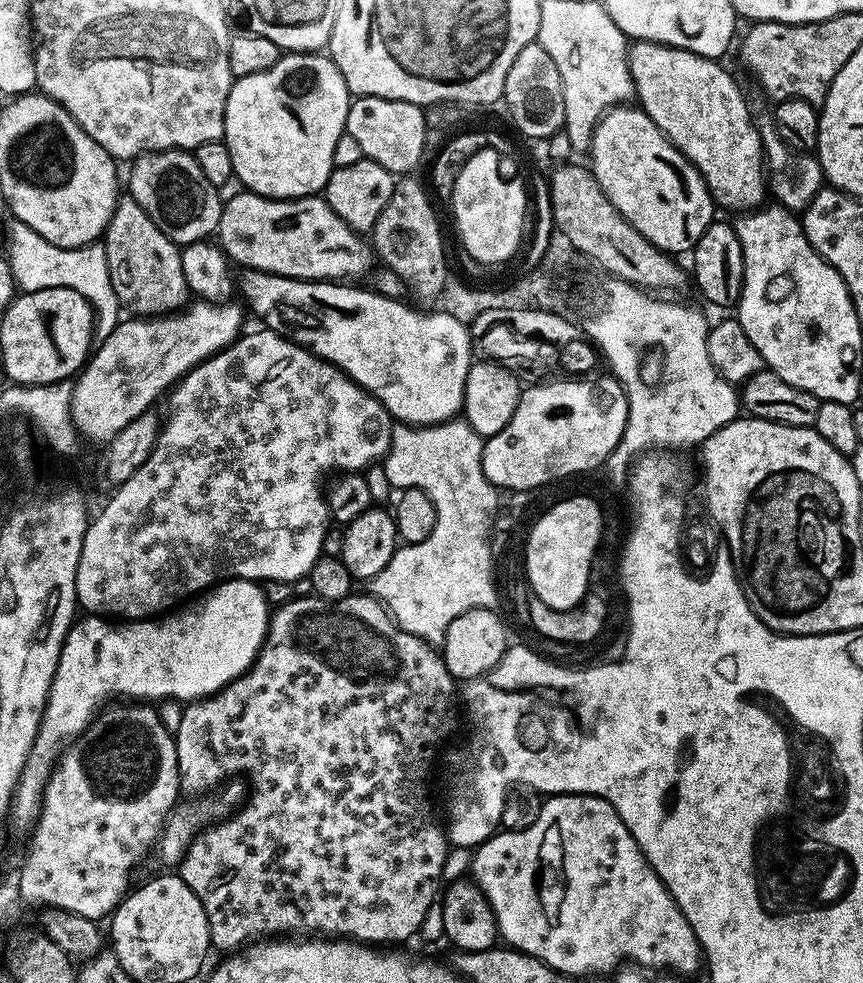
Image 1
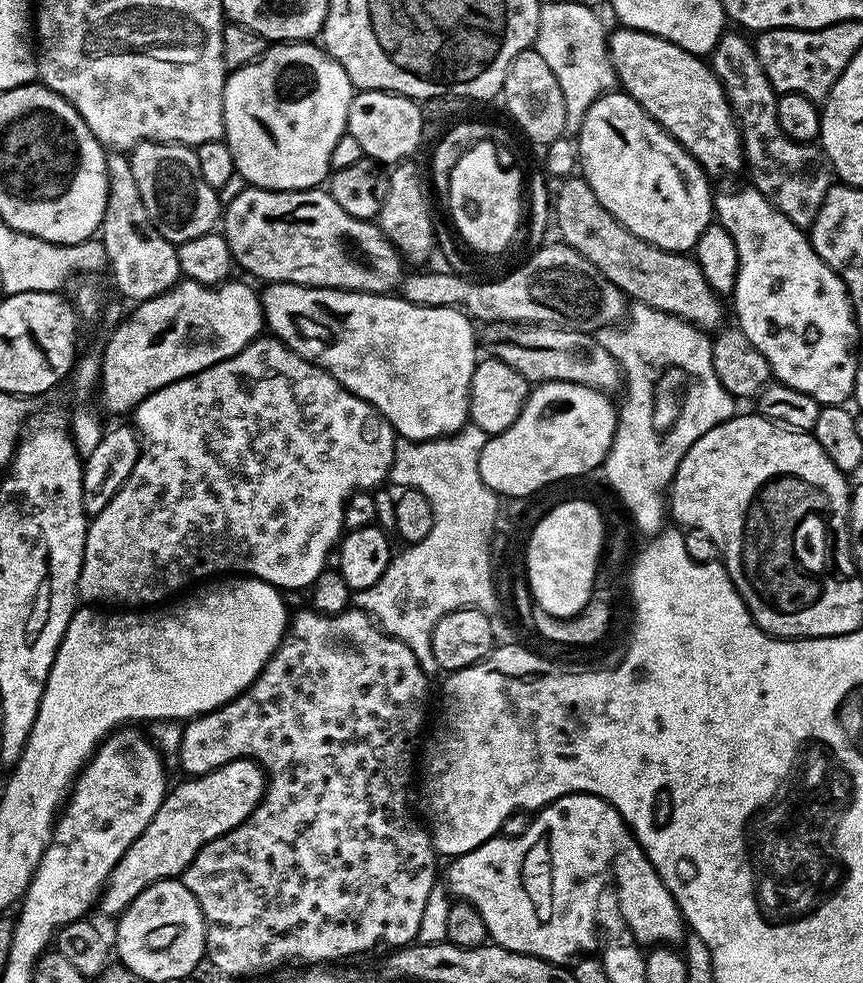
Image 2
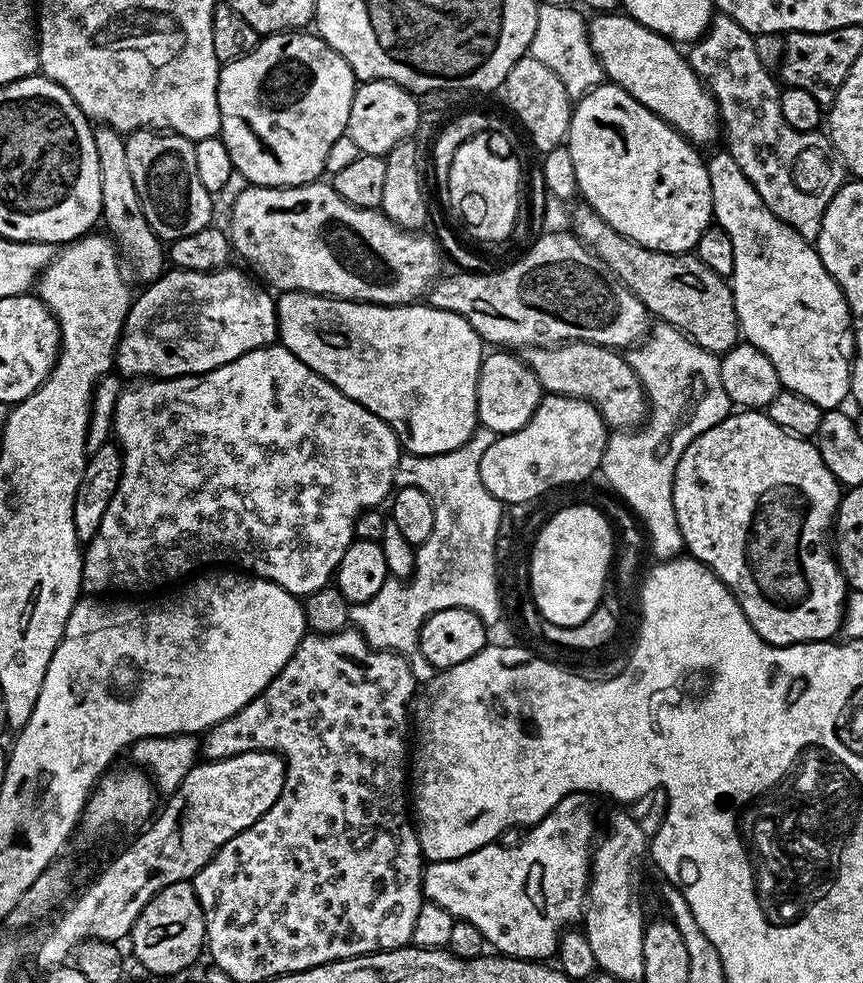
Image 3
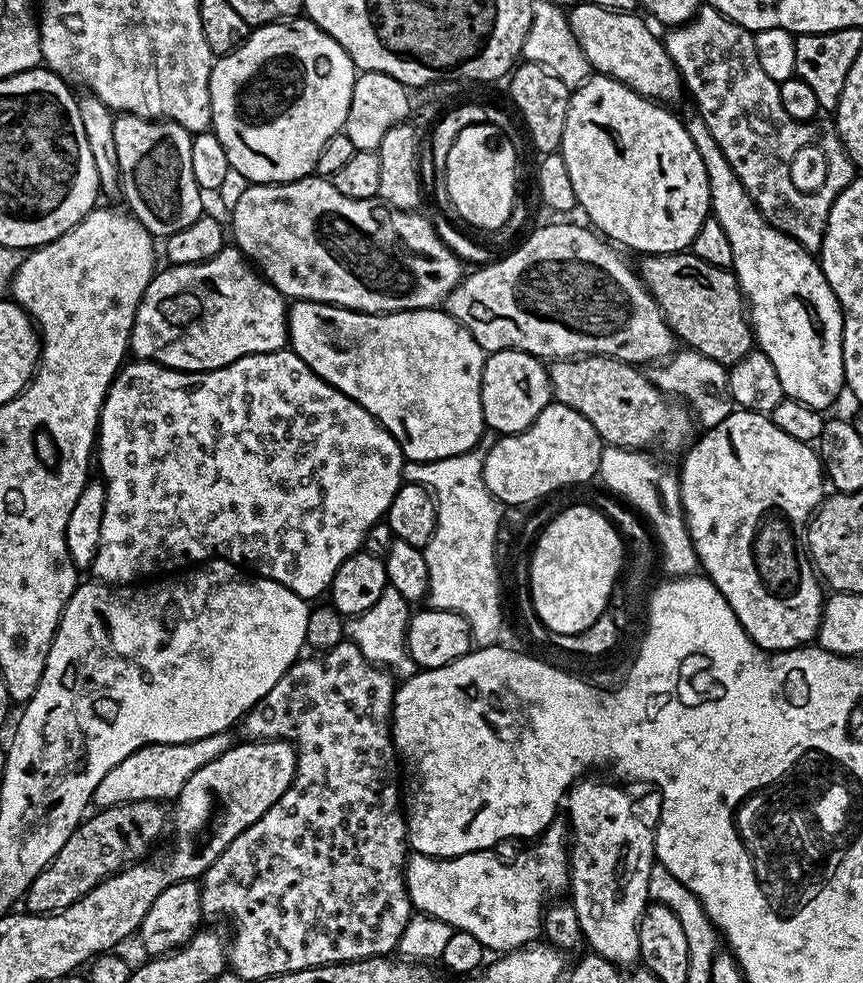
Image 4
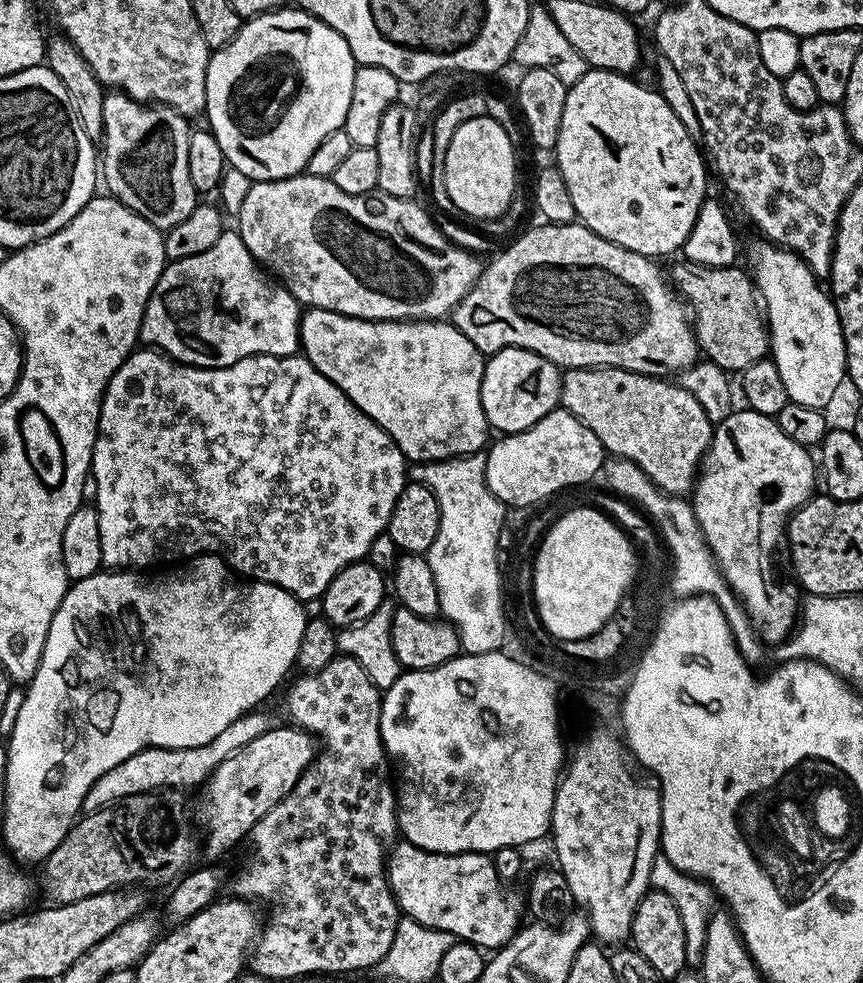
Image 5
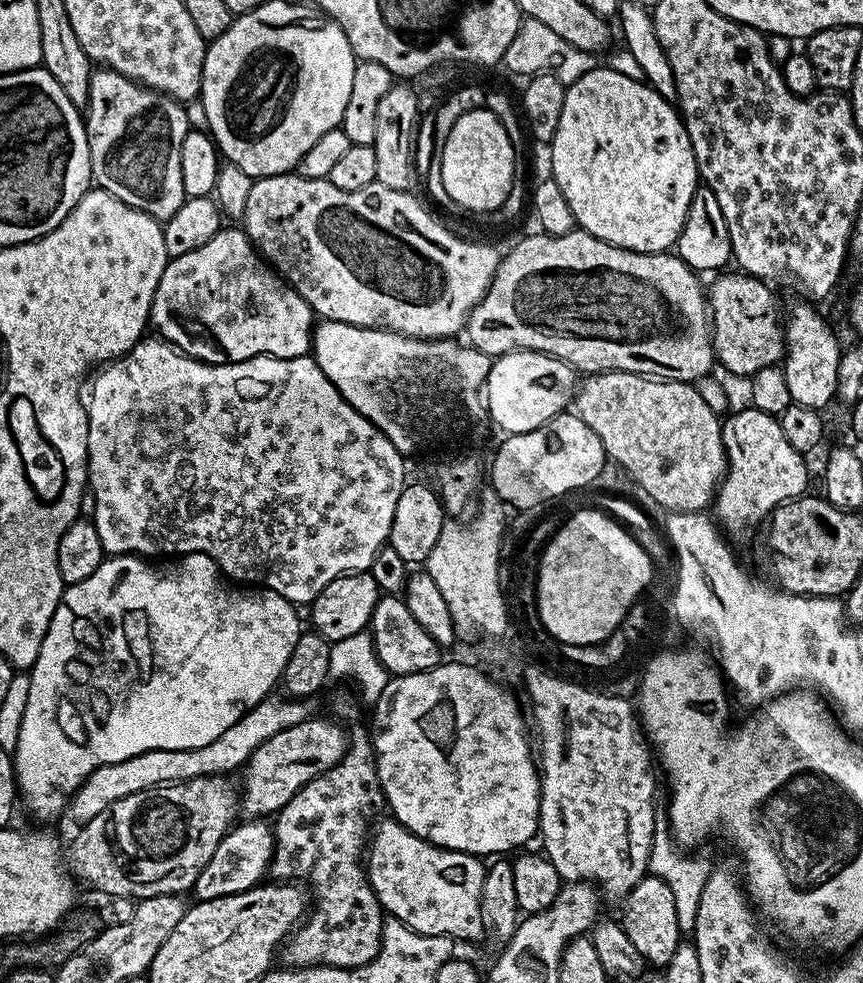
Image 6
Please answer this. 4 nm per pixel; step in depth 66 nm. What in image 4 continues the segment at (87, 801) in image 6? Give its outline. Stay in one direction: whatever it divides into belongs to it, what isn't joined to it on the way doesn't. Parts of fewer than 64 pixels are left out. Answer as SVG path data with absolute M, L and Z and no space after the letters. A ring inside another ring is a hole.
M219 732L206 738L198 738L181 744L144 744L134 754L122 758L92 795L92 804L97 809L112 808L116 804L131 804L134 800L158 800L161 802L175 801L176 796L190 782L190 774L202 770L206 762L214 762L228 748L231 748L234 740L228 732Z

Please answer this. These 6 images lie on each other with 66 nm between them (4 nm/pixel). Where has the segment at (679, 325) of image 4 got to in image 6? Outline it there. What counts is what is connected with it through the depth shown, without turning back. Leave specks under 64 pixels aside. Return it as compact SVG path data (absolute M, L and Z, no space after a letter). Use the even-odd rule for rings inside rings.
M731 270L732 272L725 271L723 274L725 276L720 276L716 281L711 285L710 283L706 288L706 295L708 297L708 306L710 309L710 319L714 325L714 331L712 334L712 351L714 353L715 359L718 361L719 367L720 364L728 372L733 372L736 376L745 376L745 378L751 378L756 375L756 372L760 370L766 370L767 368L779 365L783 361L786 355L786 324L782 319L780 320L780 304L776 301L776 296L771 292L769 285L763 280L757 280L754 276L745 276L739 271Z

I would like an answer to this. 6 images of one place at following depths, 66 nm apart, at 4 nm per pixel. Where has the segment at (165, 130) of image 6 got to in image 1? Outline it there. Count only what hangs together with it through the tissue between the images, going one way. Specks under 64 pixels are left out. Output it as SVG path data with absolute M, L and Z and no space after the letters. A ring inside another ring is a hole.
M171 148L165 152L145 152L143 156L137 156L131 161L132 173L128 176L127 191L150 214L152 221L177 246L193 244L199 240L207 240L220 227L220 210L222 201L218 189L206 179L206 174L202 174L202 169L198 167L195 155L191 151Z

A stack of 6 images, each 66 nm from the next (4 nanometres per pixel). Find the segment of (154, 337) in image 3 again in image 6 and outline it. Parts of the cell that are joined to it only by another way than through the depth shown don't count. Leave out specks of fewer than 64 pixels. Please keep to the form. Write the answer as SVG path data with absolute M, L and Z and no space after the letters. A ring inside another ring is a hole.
M224 226L206 246L198 246L198 250L190 250L190 254L182 254L169 259L164 268L162 278L158 282L158 290L154 290L154 302L152 303L152 314L150 317L151 327L156 327L155 335L167 344L181 351L184 355L201 360L203 364L237 364L243 360L249 360L255 356L277 356L283 360L298 358L309 355L312 346L312 334L314 331L314 313L312 307L293 288L286 287L283 279L266 263L263 256L257 252L248 233L240 226Z

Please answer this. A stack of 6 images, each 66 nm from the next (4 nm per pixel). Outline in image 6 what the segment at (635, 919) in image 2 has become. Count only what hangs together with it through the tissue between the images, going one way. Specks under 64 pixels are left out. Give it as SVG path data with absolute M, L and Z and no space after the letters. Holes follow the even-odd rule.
M384 819L379 821L381 824L377 828L375 825L366 848L366 875L380 900L380 907L391 919L400 920L422 934L450 936L456 942L478 939L486 932L486 913L482 898L486 868L481 857L472 856L468 852L452 852L448 848L439 848L436 844L418 838L398 821Z

